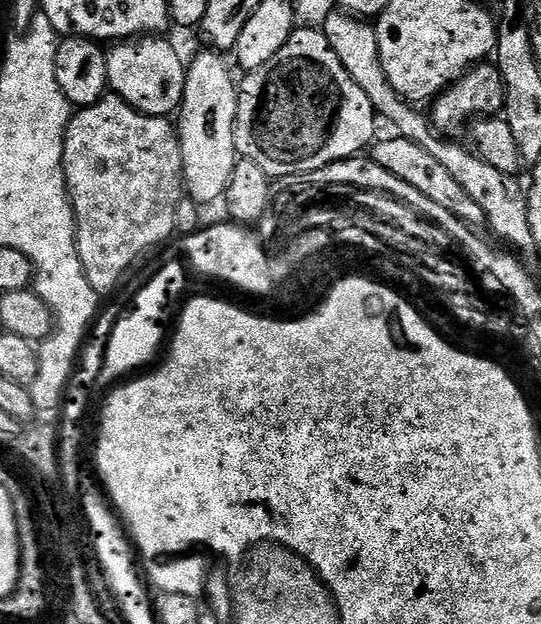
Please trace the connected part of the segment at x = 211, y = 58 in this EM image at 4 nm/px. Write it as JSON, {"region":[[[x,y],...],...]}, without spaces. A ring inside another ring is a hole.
{"region":[[[212,49],[188,64],[185,73],[185,96],[179,108],[181,123],[176,124],[181,136],[183,153],[184,190],[198,205],[213,203],[224,196],[231,181],[231,173],[238,161],[237,142],[233,122],[237,120],[238,84],[233,83],[220,54]]]}

